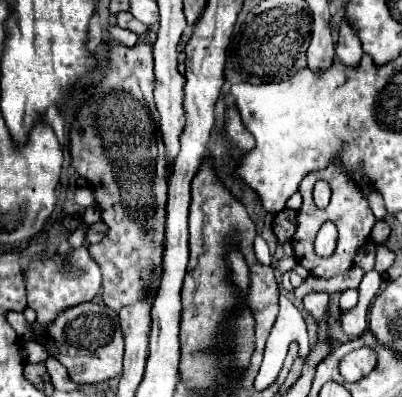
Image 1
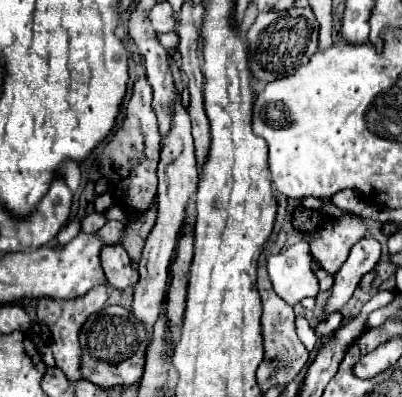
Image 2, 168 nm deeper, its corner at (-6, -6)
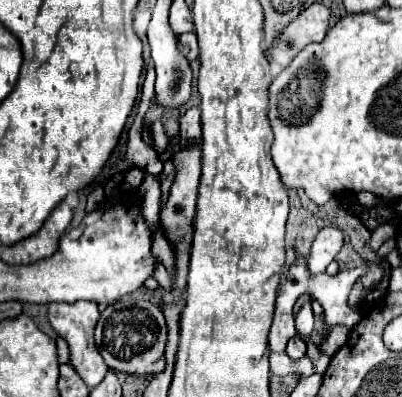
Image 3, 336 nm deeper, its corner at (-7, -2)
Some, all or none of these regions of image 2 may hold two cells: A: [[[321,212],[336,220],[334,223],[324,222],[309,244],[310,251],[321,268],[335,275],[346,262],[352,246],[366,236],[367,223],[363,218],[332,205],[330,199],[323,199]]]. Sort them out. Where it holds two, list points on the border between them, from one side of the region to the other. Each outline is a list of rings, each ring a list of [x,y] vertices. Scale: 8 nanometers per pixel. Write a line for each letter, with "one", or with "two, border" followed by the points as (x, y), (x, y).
A: one

